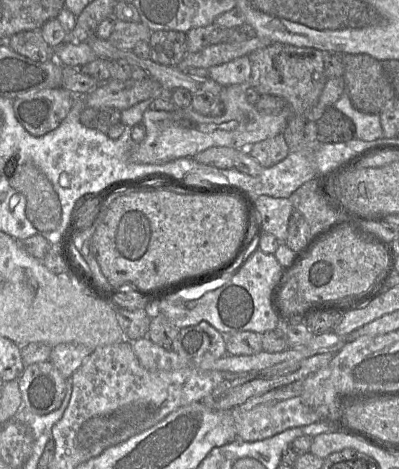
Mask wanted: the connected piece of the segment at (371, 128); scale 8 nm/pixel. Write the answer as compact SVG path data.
M344 92L334 104L334 108L352 120L355 125L355 139L374 141L383 138L379 114L367 114L355 109L348 95Z

